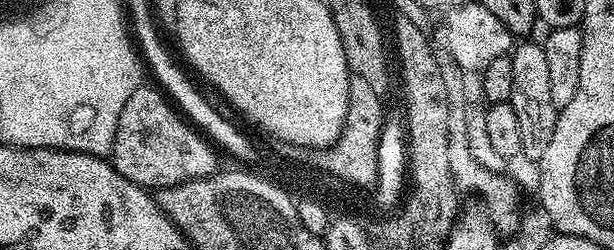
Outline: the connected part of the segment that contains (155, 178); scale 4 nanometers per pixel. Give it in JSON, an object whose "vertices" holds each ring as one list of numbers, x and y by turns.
{"vertices":[[143,84,131,92,123,112,119,112,119,128,115,132,111,161,119,176,127,176,137,186,157,192,167,186,178,186,191,180,199,180,208,174,216,174,218,151,174,107,170,99,156,85]]}

